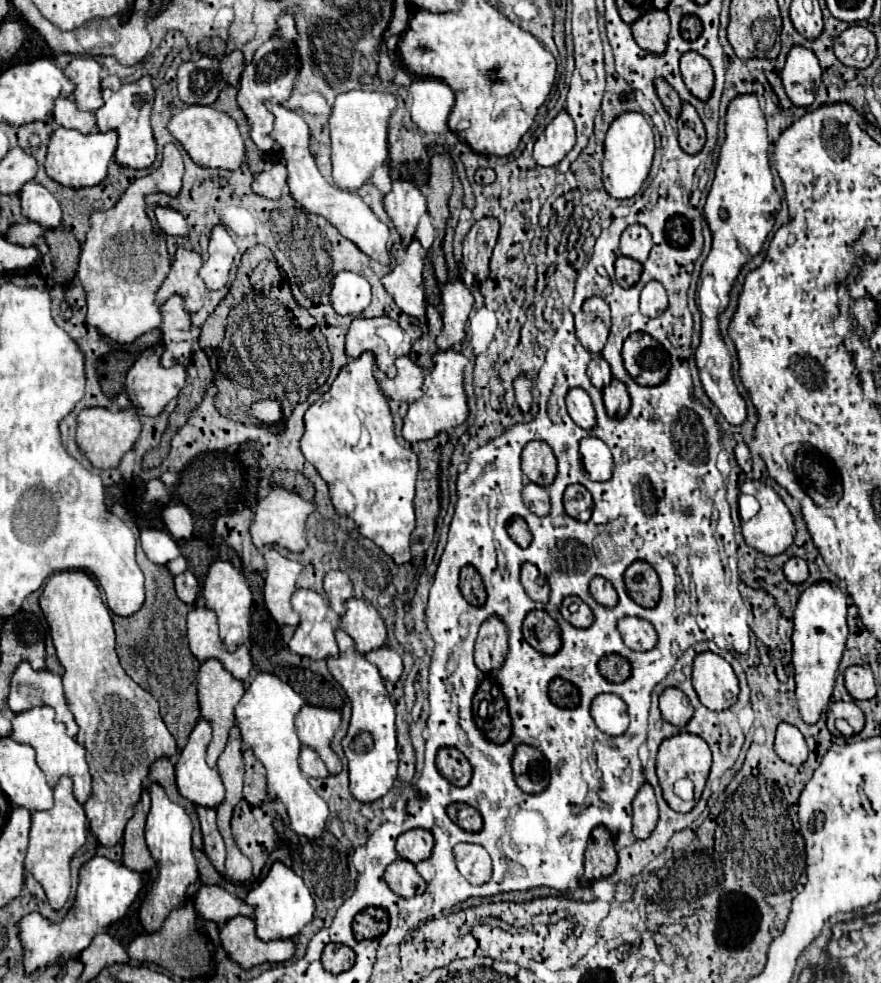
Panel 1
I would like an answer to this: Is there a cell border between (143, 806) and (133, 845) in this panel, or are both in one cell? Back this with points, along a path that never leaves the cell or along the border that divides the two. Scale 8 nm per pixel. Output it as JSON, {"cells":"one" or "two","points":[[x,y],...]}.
{"cells":"one","points":[[137,826]]}

